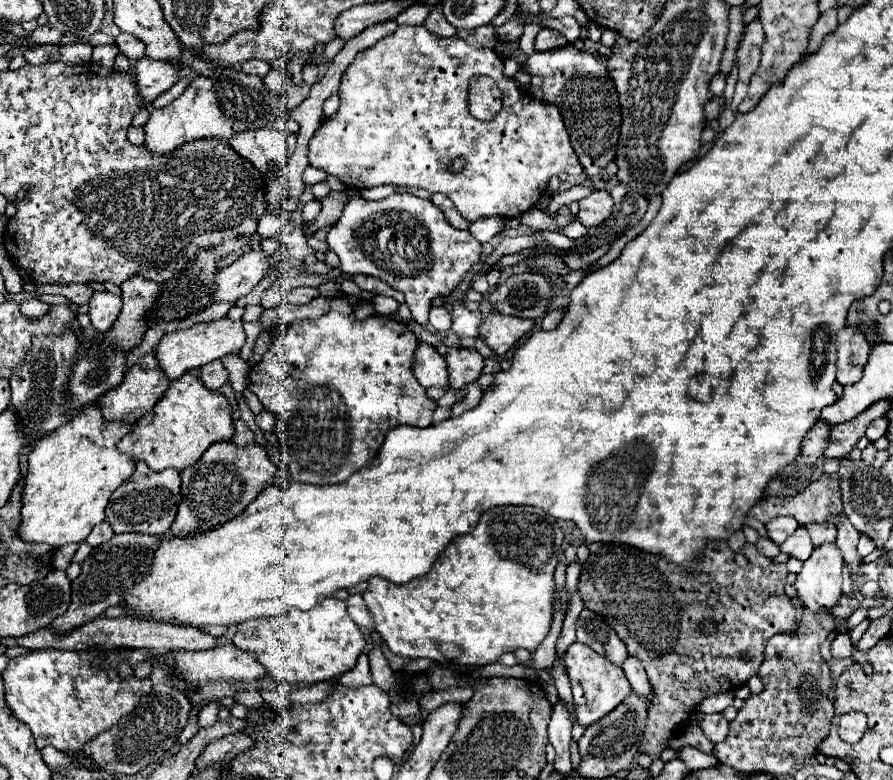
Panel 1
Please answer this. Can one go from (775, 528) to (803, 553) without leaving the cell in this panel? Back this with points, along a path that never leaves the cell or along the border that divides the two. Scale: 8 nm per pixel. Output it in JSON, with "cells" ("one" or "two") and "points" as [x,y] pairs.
{"cells":"two","points":[[779,545],[782,544],[789,536],[791,536],[791,534],[793,534],[793,532],[795,532],[795,530],[800,525]]}

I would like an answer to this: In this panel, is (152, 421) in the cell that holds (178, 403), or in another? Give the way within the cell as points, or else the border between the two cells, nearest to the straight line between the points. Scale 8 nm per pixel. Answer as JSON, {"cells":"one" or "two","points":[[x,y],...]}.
{"cells":"one","points":[[169,416]]}

